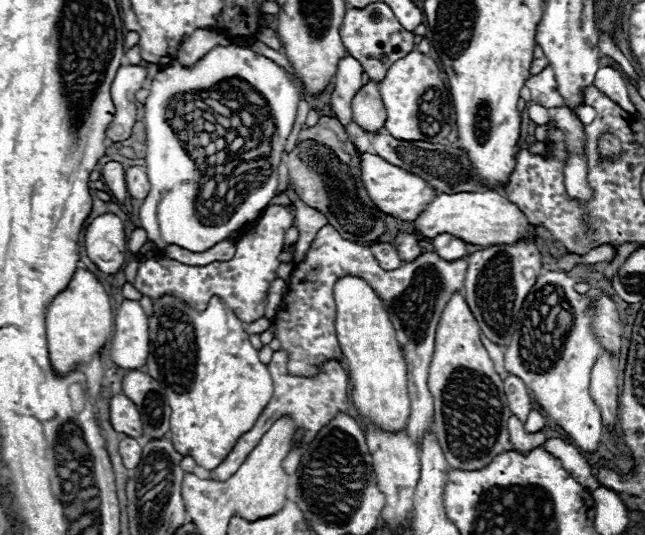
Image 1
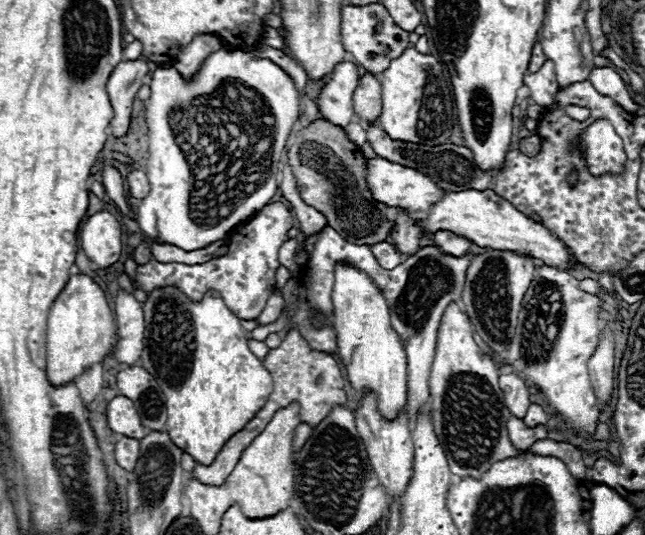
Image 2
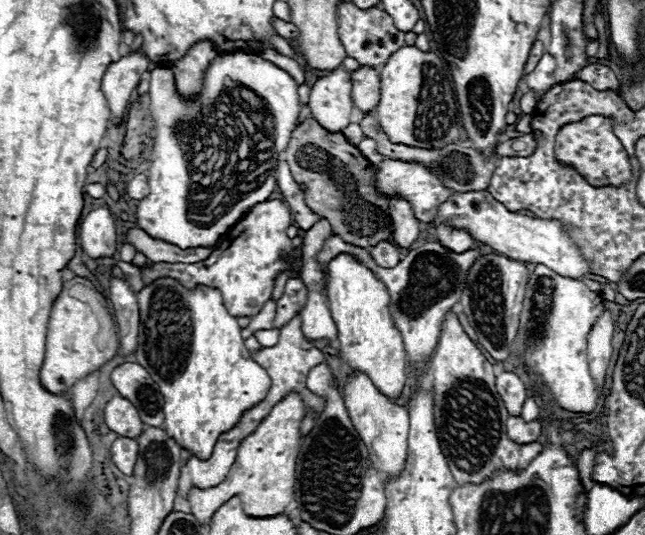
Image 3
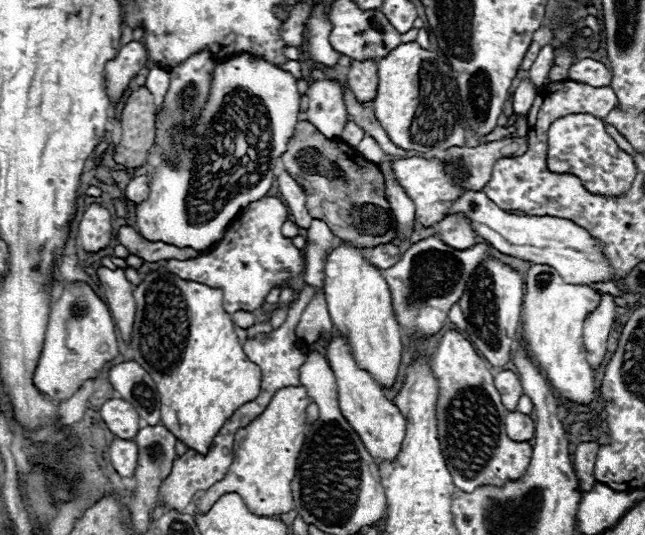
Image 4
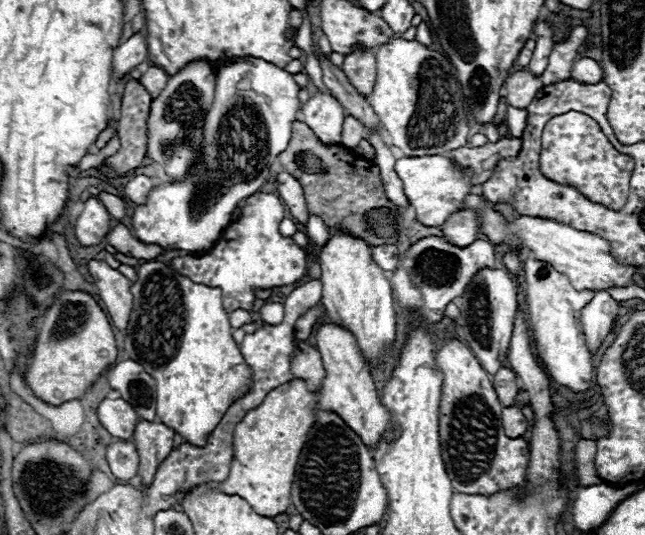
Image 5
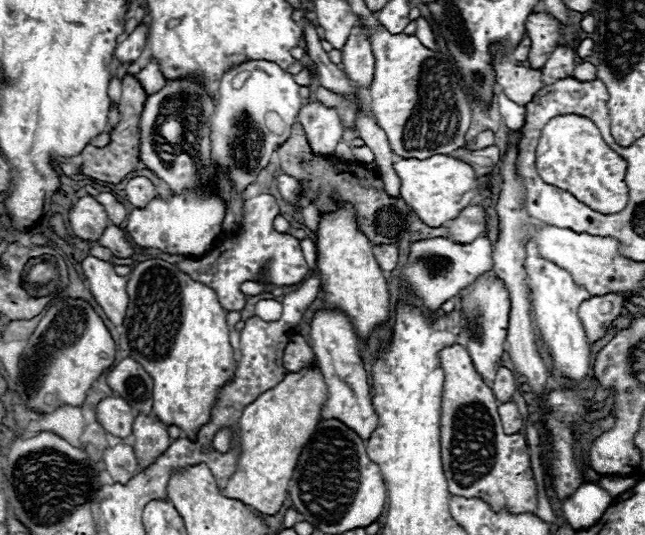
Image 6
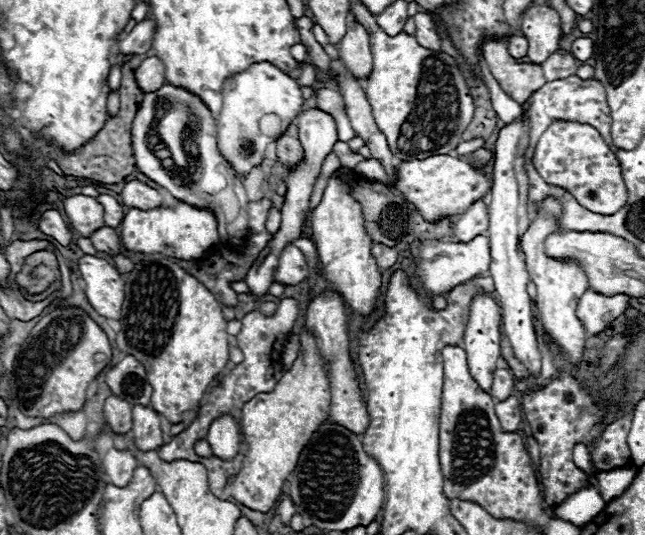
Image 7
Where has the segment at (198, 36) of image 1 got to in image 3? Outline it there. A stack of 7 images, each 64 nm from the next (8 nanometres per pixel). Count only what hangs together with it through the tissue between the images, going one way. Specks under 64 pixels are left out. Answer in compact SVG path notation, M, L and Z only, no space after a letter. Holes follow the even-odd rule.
M198 42L188 54L172 64L176 92L180 98L196 98L204 90L204 74L210 62L218 56L212 42Z

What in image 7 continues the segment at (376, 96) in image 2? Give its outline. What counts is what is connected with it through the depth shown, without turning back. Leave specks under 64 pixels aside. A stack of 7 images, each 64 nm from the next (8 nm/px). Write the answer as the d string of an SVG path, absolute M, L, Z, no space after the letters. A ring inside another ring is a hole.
M348 14L346 34L338 42L338 52L344 66L356 76L366 78L372 70L372 50L370 50L370 36L362 24L356 22L354 14Z

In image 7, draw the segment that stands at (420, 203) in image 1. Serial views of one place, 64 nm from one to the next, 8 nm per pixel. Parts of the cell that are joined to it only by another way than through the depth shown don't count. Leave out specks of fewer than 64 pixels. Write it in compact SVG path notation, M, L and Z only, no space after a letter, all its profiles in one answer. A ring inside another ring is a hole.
M448 154L402 162L396 168L400 174L396 190L408 202L412 202L420 210L420 214L430 222L448 214L464 214L464 210L468 210L476 200L480 200L490 190L490 182L480 168L474 168L466 160L452 158Z

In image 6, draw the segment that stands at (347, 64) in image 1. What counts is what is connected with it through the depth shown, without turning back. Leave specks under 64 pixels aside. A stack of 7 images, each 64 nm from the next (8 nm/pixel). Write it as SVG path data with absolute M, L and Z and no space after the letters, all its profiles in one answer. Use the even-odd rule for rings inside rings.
M320 102L306 104L296 122L304 128L304 136L314 156L330 156L342 138L342 120L338 112Z

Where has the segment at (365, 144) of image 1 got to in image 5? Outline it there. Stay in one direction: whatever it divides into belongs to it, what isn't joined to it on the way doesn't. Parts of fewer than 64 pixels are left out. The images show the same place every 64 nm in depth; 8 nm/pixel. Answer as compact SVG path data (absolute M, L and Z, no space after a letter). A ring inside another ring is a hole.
M346 114L344 120L344 132L342 132L342 144L348 148L358 146L358 142L366 136L366 128L350 114Z

